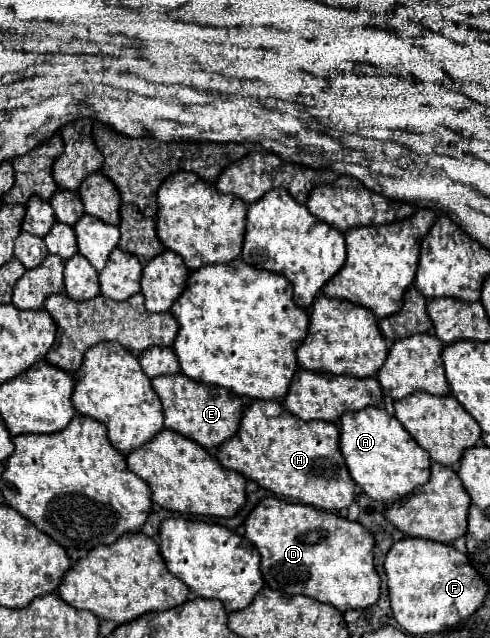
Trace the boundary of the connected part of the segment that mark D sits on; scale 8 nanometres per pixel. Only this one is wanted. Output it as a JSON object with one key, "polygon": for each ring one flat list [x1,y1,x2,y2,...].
{"polygon":[[264,498,246,518,244,522,244,528,246,528,246,538,256,546,256,550,260,552,262,556,262,574,264,574,264,580,270,588,274,590,282,590,282,594,306,594,310,598,316,598,320,602,328,602,332,606,336,606,340,612,346,612,346,610,362,610,362,608,368,608,372,606,378,598,380,598,380,576,376,574,376,568,374,568,374,554,372,554,372,548,374,548,374,536,360,524,360,522,352,522,352,520,346,520,338,514,332,514,332,512,324,512,324,510,316,510,314,506,306,506,306,504,300,504,300,502,284,502,280,498]]}

